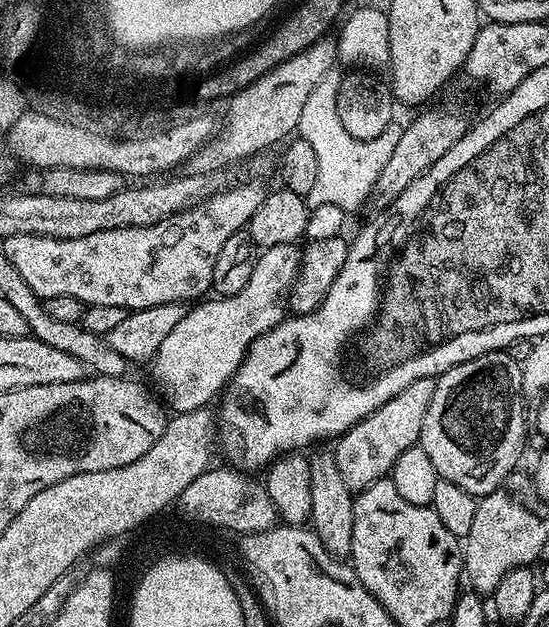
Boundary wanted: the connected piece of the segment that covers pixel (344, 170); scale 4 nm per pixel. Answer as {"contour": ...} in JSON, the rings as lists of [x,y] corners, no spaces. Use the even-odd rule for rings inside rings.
{"contour":[[[338,68],[331,69],[317,87],[309,94],[309,100],[301,110],[301,119],[297,130],[298,136],[313,147],[317,154],[317,180],[313,182],[313,191],[305,198],[311,209],[322,204],[332,204],[346,211],[359,209],[368,204],[373,187],[377,183],[377,175],[389,163],[397,142],[401,140],[402,128],[398,124],[390,127],[377,139],[356,139],[341,127],[341,115],[337,115],[337,87],[341,73]]]}

